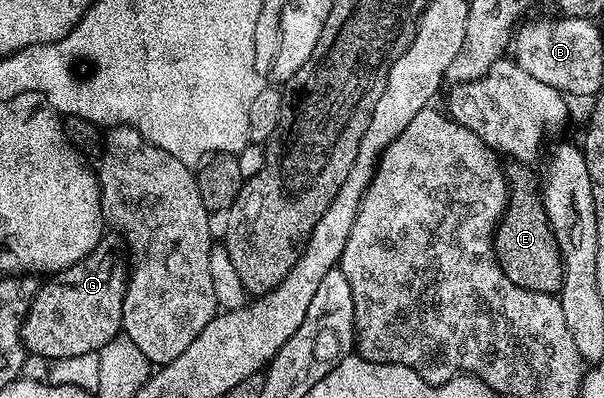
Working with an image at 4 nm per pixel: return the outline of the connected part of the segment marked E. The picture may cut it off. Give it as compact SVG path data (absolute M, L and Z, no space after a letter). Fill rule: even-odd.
M525 163L506 164L507 208L495 228L495 259L513 285L539 295L555 295L562 289L562 258L546 217L540 182L531 170Z

